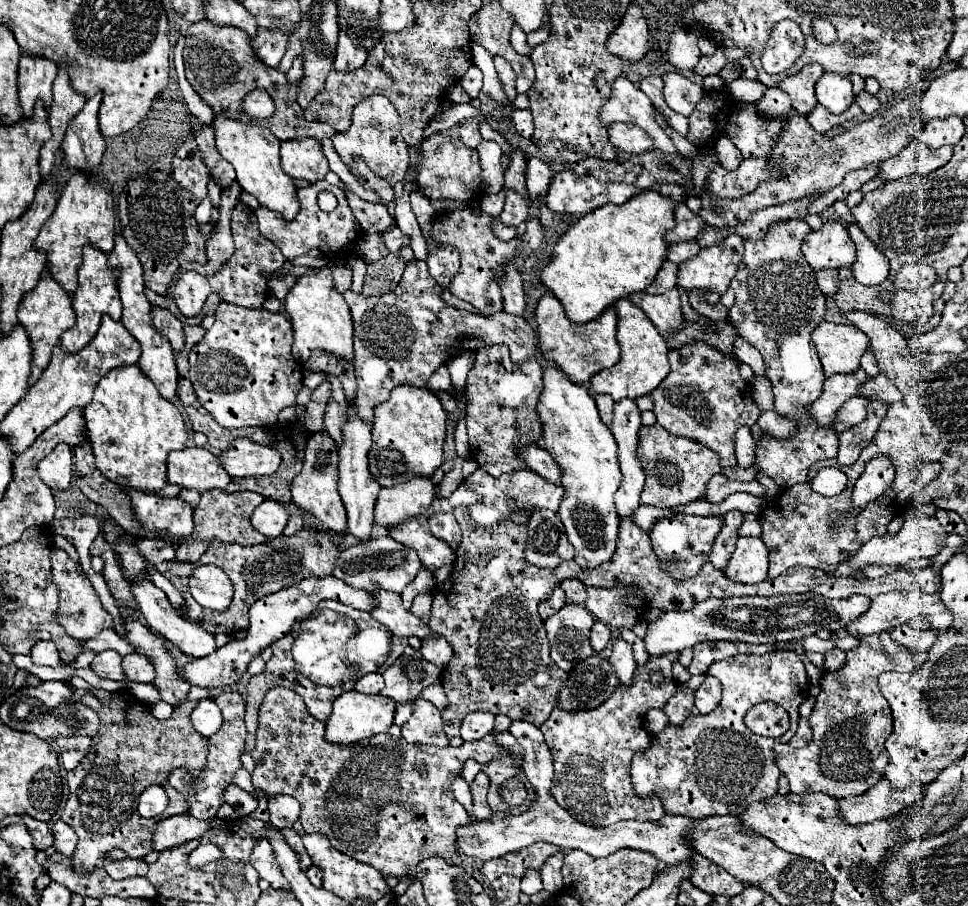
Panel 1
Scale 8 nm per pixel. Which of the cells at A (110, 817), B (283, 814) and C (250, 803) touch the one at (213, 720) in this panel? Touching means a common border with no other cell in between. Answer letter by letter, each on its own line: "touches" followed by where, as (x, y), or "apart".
A: touches (193, 725)
B: apart
C: apart

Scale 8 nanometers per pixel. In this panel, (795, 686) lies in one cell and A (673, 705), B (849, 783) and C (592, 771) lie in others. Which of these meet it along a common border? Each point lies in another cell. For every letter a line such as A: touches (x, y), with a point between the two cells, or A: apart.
A: touches (680, 724)
B: touches (774, 754)
C: touches (631, 781)

